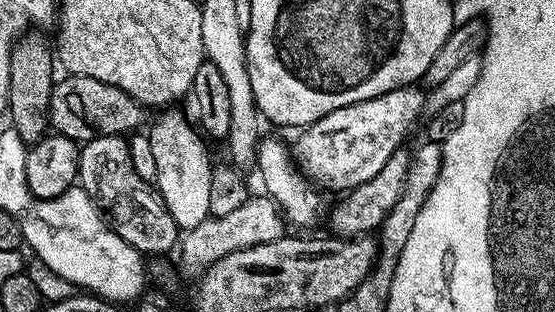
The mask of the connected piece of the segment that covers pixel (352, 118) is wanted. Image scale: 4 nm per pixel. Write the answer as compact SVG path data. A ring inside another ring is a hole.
M409 85L399 87L393 91L385 91L383 95L358 101L354 105L346 105L342 109L334 109L334 113L326 113L318 121L311 123L309 127L303 128L294 143L294 155L298 160L298 167L303 174L307 175L313 184L321 188L329 187L332 191L347 193L353 187L362 185L390 161L390 157L405 142L408 130L416 123L416 118L426 111L425 92L419 91L419 86Z

